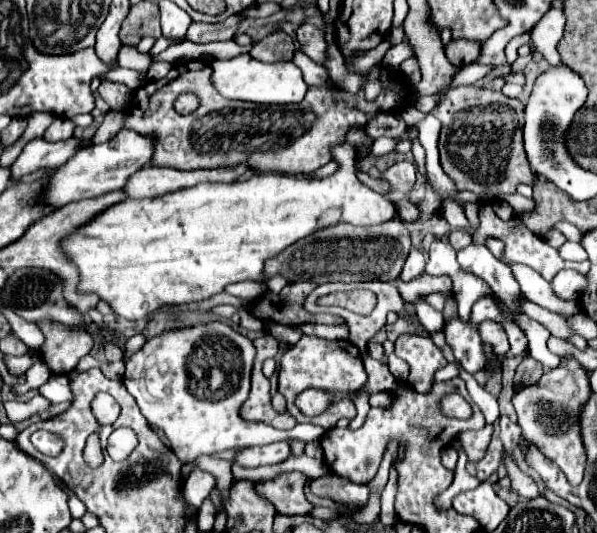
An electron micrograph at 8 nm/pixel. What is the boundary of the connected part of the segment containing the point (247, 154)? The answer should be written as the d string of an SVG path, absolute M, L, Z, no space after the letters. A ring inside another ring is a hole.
M189 60L189 64L177 64L171 68L165 80L161 82L149 82L141 86L133 96L133 106L127 108L127 118L123 122L125 130L135 130L139 134L151 136L155 142L155 152L147 166L167 166L175 170L199 170L199 168L229 168L229 166L249 166L255 172L279 172L279 174L307 174L311 170L321 168L329 162L329 146L343 142L345 132L351 126L367 126L369 120L373 120L379 112L401 112L409 98L411 90L407 86L393 88L393 80L397 78L401 84L401 74L383 68L383 92L377 100L367 102L363 96L363 90L359 94L349 94L345 90L333 88L333 90L313 90L309 88L309 94L299 102L297 106L267 106L267 104L253 104L253 102L237 102L223 98L213 82L211 82L211 64L201 60ZM193 92L199 98L199 108L187 116L177 114L175 100L179 94Z

